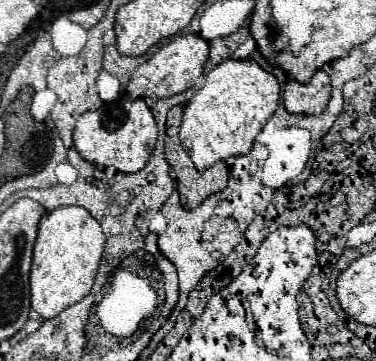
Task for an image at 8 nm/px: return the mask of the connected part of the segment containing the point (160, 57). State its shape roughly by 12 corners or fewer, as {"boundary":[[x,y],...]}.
{"boundary":[[180,34],[140,64],[132,98],[168,98],[202,76],[208,42]]}

